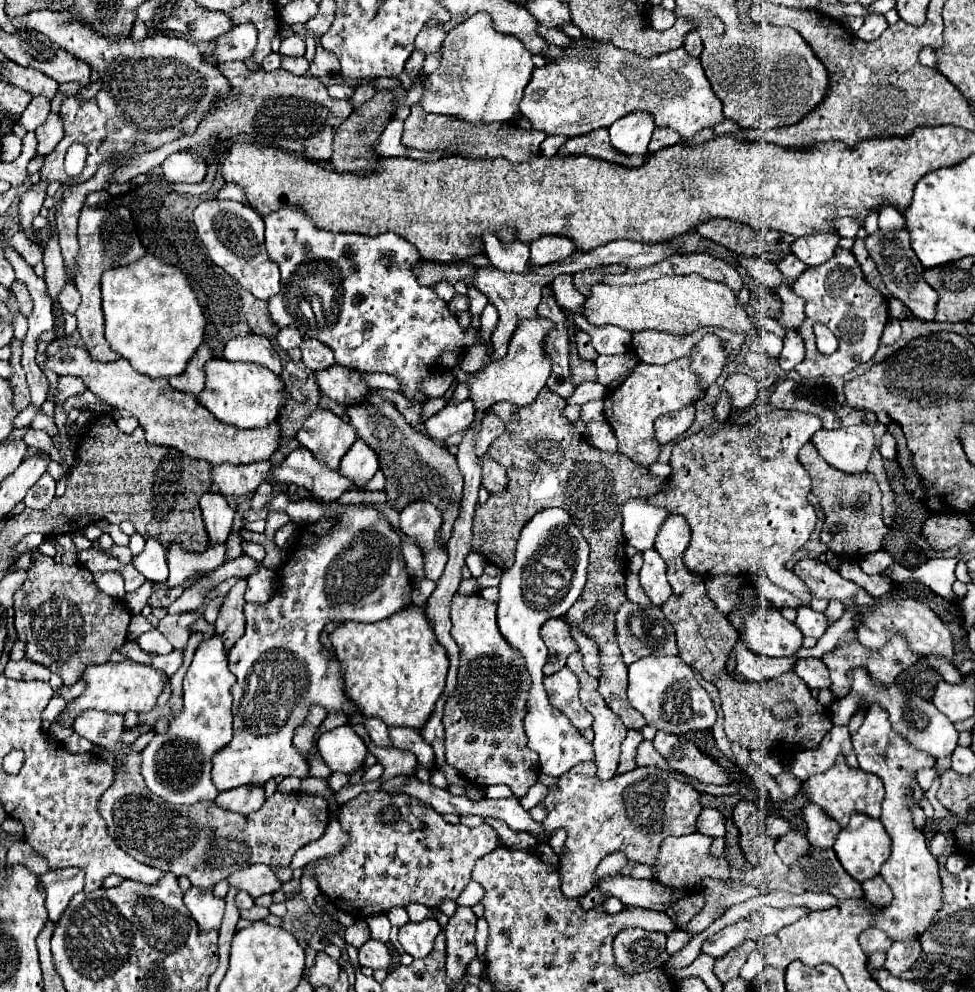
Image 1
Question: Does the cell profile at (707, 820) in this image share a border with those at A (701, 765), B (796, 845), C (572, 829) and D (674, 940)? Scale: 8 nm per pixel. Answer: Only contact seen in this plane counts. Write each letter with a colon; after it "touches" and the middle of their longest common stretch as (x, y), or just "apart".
A: apart
B: apart
C: touches (696, 820)
D: apart

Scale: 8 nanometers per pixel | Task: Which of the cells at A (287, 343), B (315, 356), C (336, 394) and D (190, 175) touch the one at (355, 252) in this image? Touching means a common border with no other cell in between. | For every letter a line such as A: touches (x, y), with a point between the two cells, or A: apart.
A: touches (295, 328)
B: touches (325, 344)
C: touches (349, 366)
D: apart

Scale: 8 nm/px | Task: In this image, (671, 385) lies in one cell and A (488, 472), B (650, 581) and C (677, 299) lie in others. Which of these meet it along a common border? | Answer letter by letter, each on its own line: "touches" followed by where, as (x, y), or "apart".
A: apart
B: apart
C: apart

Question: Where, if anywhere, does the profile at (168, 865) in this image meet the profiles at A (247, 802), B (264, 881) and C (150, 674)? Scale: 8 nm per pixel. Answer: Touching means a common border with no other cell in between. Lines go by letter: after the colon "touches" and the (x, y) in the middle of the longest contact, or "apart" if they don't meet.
A: touches (237, 811)
B: touches (248, 866)
C: touches (96, 709)

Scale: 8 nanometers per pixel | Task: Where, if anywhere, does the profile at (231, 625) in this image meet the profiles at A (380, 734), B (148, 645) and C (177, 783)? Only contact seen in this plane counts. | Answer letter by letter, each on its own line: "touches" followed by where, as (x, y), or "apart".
A: apart
B: apart
C: touches (222, 644)

